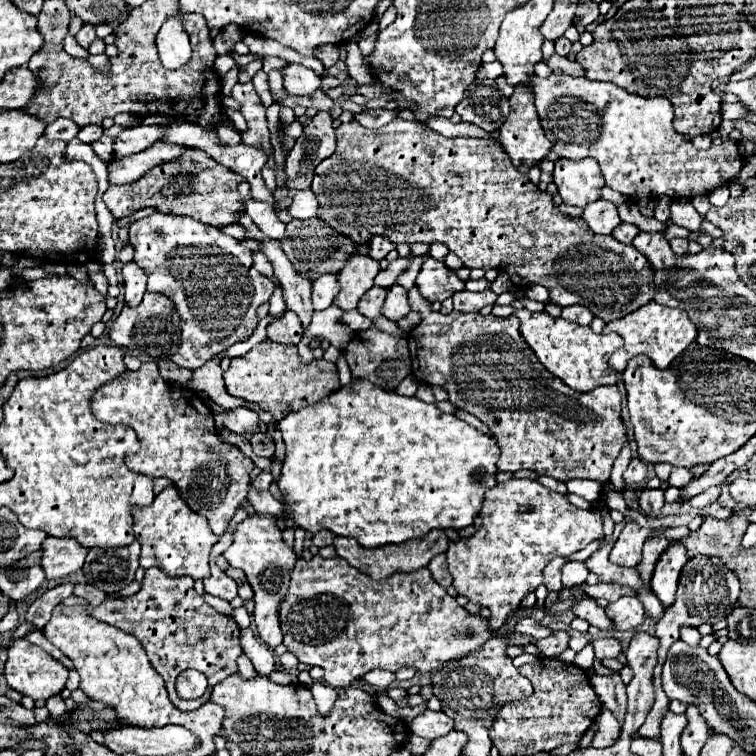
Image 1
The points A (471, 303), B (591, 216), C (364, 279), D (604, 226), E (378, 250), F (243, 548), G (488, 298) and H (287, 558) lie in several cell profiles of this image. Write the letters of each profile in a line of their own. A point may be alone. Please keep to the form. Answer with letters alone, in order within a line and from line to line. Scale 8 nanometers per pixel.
A G
B D
C
E
F H

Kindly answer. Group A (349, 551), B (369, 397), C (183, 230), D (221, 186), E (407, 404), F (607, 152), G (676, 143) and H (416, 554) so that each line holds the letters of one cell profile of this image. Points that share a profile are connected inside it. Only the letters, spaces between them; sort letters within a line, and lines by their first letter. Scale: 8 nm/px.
A H
B E
C
D
F G

